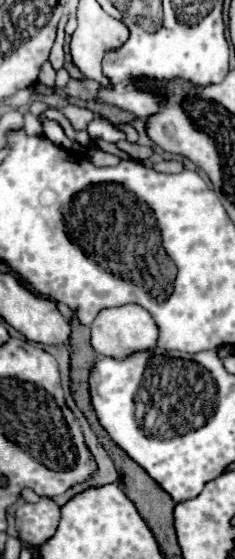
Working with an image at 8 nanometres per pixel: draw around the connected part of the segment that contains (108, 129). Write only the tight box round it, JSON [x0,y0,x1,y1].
[88,117,126,143]

